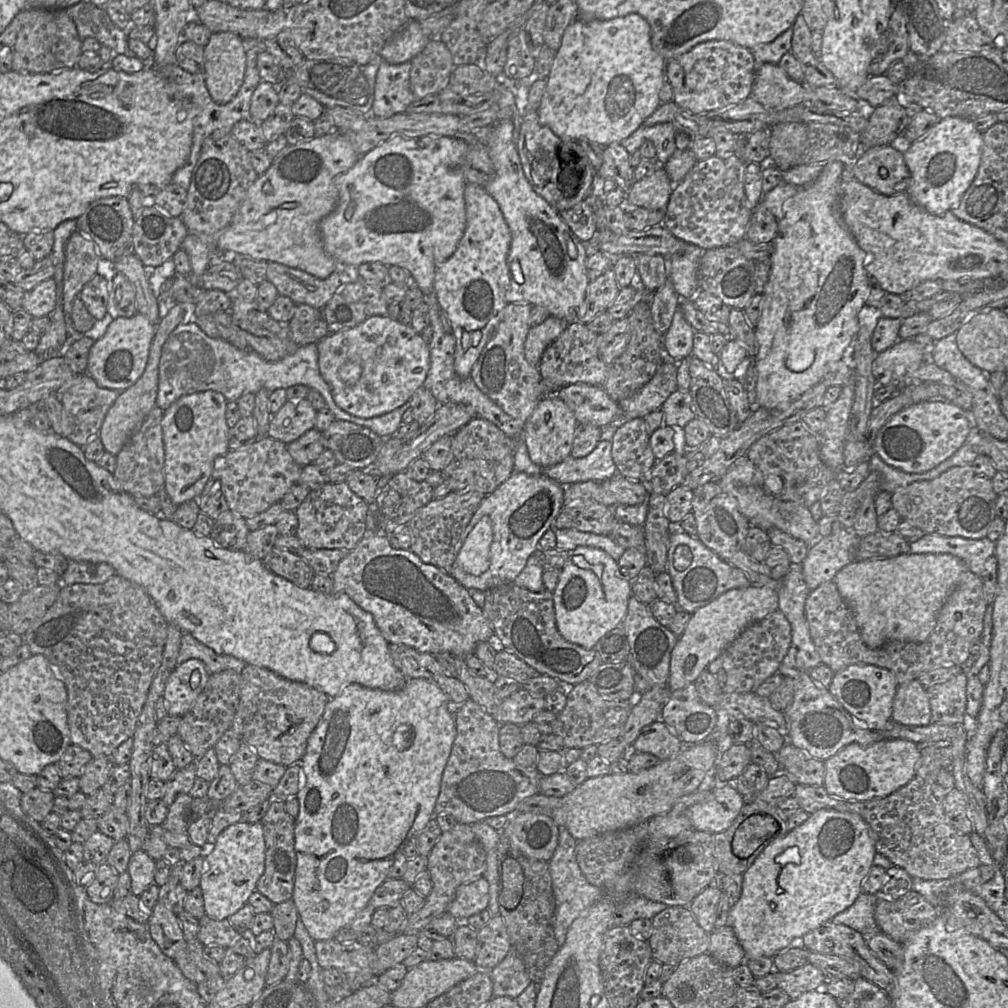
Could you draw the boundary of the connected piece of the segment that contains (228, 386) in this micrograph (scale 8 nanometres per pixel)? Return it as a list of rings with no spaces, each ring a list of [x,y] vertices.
[[[195,322],[178,325],[162,347],[156,405],[164,411],[180,397],[206,390],[223,394],[227,401],[237,401],[242,395],[256,394],[262,388],[272,392],[297,384],[318,391],[337,420],[367,427],[384,439],[397,433],[404,412],[411,408],[409,400],[401,407],[380,416],[361,418],[351,415],[335,403],[329,385],[320,374],[317,343],[299,346],[292,354],[277,361],[268,361],[254,350],[240,350],[221,337],[208,337]]]

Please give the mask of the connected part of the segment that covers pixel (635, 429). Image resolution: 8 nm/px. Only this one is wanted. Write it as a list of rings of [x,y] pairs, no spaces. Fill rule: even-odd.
[[[641,417],[634,418],[618,427],[611,441],[611,452],[613,462],[621,476],[629,480],[642,481],[646,484],[646,478],[657,462],[650,445],[650,437],[646,421]]]

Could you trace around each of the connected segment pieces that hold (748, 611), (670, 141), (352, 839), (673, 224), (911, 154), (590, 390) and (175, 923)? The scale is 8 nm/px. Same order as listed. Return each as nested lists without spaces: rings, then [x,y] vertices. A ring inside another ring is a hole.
[[[768,587],[732,589],[696,610],[671,653],[668,689],[670,693],[694,683],[698,676],[751,624],[778,610],[778,592]]]
[[[659,123],[650,127],[641,125],[621,144],[629,154],[632,154],[640,149],[644,141],[652,141],[656,148],[656,160],[663,166],[677,151],[675,143],[677,132],[672,123]]]
[[[409,678],[397,691],[370,689],[351,683],[335,697],[329,699],[318,725],[308,738],[306,752],[301,759],[302,787],[297,793],[299,813],[295,818],[294,846],[297,864],[292,900],[297,907],[299,917],[314,941],[333,939],[342,927],[349,924],[361,912],[377,887],[388,878],[388,871],[396,856],[403,853],[406,844],[416,837],[434,817],[434,807],[440,792],[443,770],[455,737],[455,715],[449,698],[436,684],[423,678]]]
[[[714,155],[698,161],[685,178],[675,184],[663,225],[678,239],[703,250],[732,245],[746,237],[753,212],[745,194],[746,166],[747,162],[736,155]]]
[[[955,116],[941,119],[903,152],[905,163],[910,171],[910,182],[905,192],[911,201],[934,215],[944,214],[956,207],[977,174],[982,145],[982,133],[975,128],[972,120]]]
[[[577,383],[563,387],[556,394],[572,410],[578,423],[597,427],[609,425],[621,409],[602,387]]]
[[[165,898],[160,899],[154,906],[148,927],[160,950],[171,959],[174,959],[188,943],[183,935],[178,915],[166,906]]]

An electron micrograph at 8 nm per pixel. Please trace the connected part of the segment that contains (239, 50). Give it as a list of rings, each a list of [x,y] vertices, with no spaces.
[[[215,32],[204,46],[204,81],[217,104],[230,102],[238,93],[246,69],[244,40],[233,32]]]

